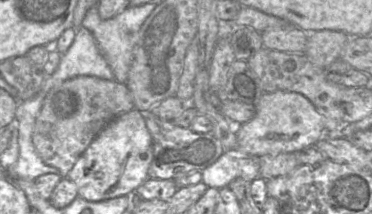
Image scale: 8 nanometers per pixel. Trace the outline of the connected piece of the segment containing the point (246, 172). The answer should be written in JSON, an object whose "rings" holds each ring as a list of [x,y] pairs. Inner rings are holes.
{"rings":[[[238,148],[224,152],[212,165],[201,172],[207,187],[222,189],[236,178],[253,181],[260,176],[259,157],[242,155]]]}

